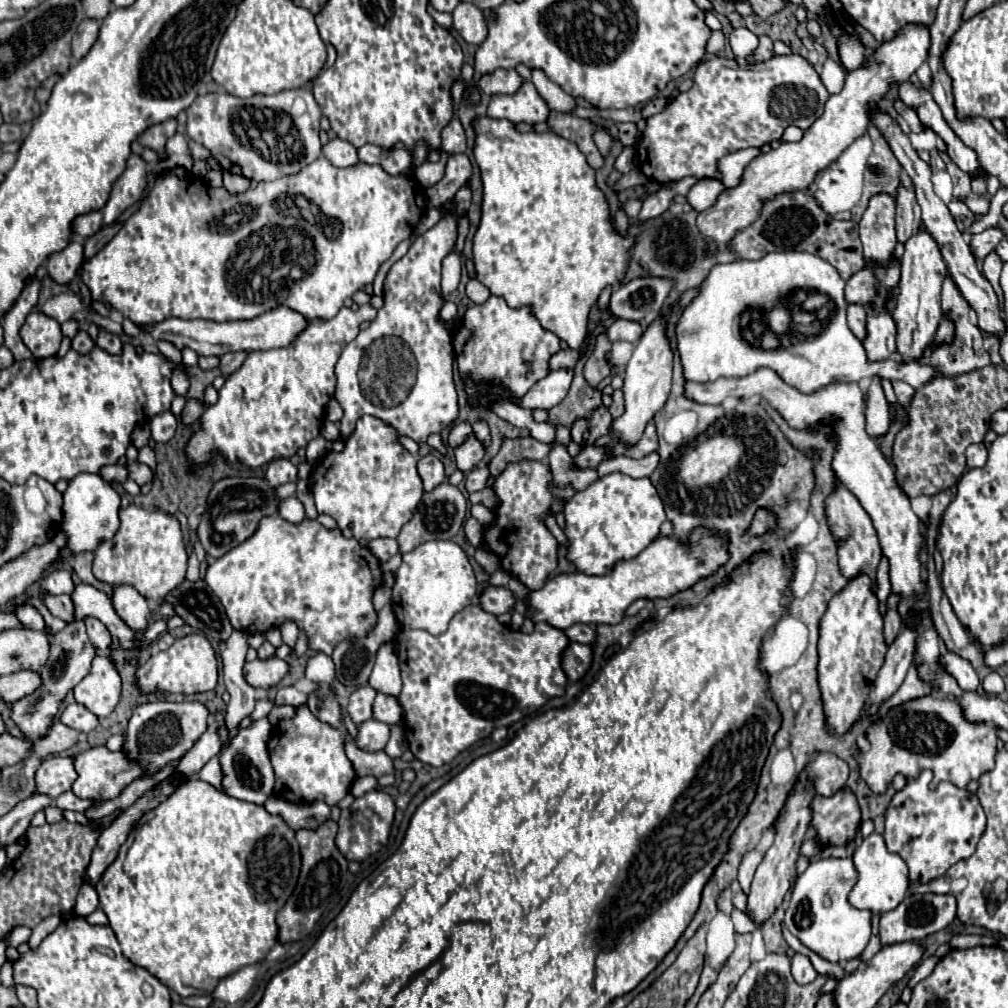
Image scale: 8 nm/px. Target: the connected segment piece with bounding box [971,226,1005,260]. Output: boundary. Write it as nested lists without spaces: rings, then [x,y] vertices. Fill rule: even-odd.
[[[993,226],[993,228],[987,228],[985,232],[981,232],[981,234],[975,234],[975,236],[971,236],[971,248],[973,248],[973,256],[977,258],[977,260],[983,260],[1001,240],[1005,238],[1005,234],[1003,234],[1003,230],[1001,228],[997,228],[997,226]]]

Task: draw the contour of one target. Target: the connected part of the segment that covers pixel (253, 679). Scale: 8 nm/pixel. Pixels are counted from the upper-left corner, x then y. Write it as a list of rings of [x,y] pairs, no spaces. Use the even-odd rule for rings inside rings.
[[[273,656],[271,660],[255,658],[253,662],[245,662],[243,672],[251,686],[271,688],[271,686],[277,686],[281,678],[289,672],[289,664],[277,656]]]

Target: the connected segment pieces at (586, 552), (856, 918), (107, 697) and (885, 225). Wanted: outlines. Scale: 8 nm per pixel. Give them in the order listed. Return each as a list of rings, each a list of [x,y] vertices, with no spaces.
[[[619,472],[597,478],[565,504],[565,534],[571,542],[567,558],[585,574],[605,574],[617,560],[633,558],[647,548],[665,520],[663,502],[649,478],[635,480]]]
[[[823,858],[817,862],[811,862],[809,868],[797,878],[793,886],[793,894],[789,900],[789,908],[785,910],[785,928],[797,936],[809,950],[819,954],[821,958],[829,962],[847,962],[851,958],[861,956],[865,950],[869,938],[871,938],[871,912],[857,910],[849,904],[849,892],[855,886],[857,872],[851,858]]]
[[[97,656],[91,672],[73,688],[75,702],[83,704],[95,716],[109,716],[121,698],[121,678],[109,658]]]
[[[875,194],[869,200],[869,208],[865,210],[861,222],[861,242],[865,262],[873,260],[885,264],[893,254],[895,240],[895,200],[891,194]]]

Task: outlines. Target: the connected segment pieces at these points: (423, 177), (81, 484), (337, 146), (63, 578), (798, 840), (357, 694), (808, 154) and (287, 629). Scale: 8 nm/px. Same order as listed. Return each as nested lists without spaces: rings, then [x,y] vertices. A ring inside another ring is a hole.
[[[442,151],[441,158],[438,162],[435,162],[435,164],[425,162],[425,164],[421,164],[421,166],[417,168],[415,176],[417,176],[417,180],[419,180],[419,184],[421,184],[423,188],[425,188],[425,186],[433,186],[433,184],[437,184],[437,182],[443,178],[449,157],[450,154]]]
[[[79,474],[69,482],[63,494],[63,534],[67,544],[59,550],[59,558],[71,560],[81,552],[95,552],[95,548],[115,536],[119,528],[119,494],[99,474]]]
[[[331,140],[325,148],[323,148],[325,158],[337,166],[337,168],[347,168],[347,166],[355,166],[359,164],[359,156],[357,156],[357,148],[345,140]]]
[[[59,568],[53,570],[41,584],[41,592],[49,594],[71,594],[73,592],[73,576],[69,570]]]
[[[807,778],[805,784],[797,784],[793,794],[787,798],[785,802],[785,810],[781,812],[777,824],[775,824],[775,842],[773,846],[765,852],[763,862],[759,864],[753,884],[751,884],[751,892],[747,898],[747,914],[757,922],[765,922],[775,910],[777,906],[781,906],[783,896],[787,894],[787,890],[791,888],[791,878],[795,876],[795,864],[799,858],[799,850],[801,844],[805,840],[805,832],[811,824],[813,812],[811,812],[811,800],[817,796],[813,782]]]
[[[363,686],[359,690],[355,690],[351,696],[349,696],[349,704],[347,704],[347,710],[353,718],[355,724],[361,724],[365,720],[369,720],[373,716],[371,712],[371,706],[373,706],[373,698],[375,698],[377,690],[373,690],[371,686]]]
[[[915,24],[905,26],[895,40],[883,42],[859,70],[847,74],[843,90],[839,94],[829,96],[823,116],[813,122],[813,126],[805,132],[801,142],[797,144],[787,142],[781,144],[777,150],[769,150],[757,156],[747,166],[743,174],[743,182],[737,188],[727,188],[711,208],[707,208],[697,216],[697,226],[701,234],[713,238],[709,250],[715,250],[717,246],[725,246],[735,236],[735,232],[755,222],[761,204],[767,198],[773,198],[775,194],[781,192],[809,188],[819,170],[827,168],[833,160],[837,160],[837,156],[847,146],[851,146],[859,136],[865,134],[869,126],[869,108],[883,98],[883,94],[891,88],[891,84],[909,80],[911,74],[927,58],[927,50],[929,50],[929,30],[925,26],[915,26]]]
[[[289,620],[287,624],[281,624],[279,630],[281,630],[281,634],[283,634],[283,642],[289,644],[289,646],[295,646],[295,640],[297,640],[297,634],[299,634],[297,624],[295,624],[293,620]]]

